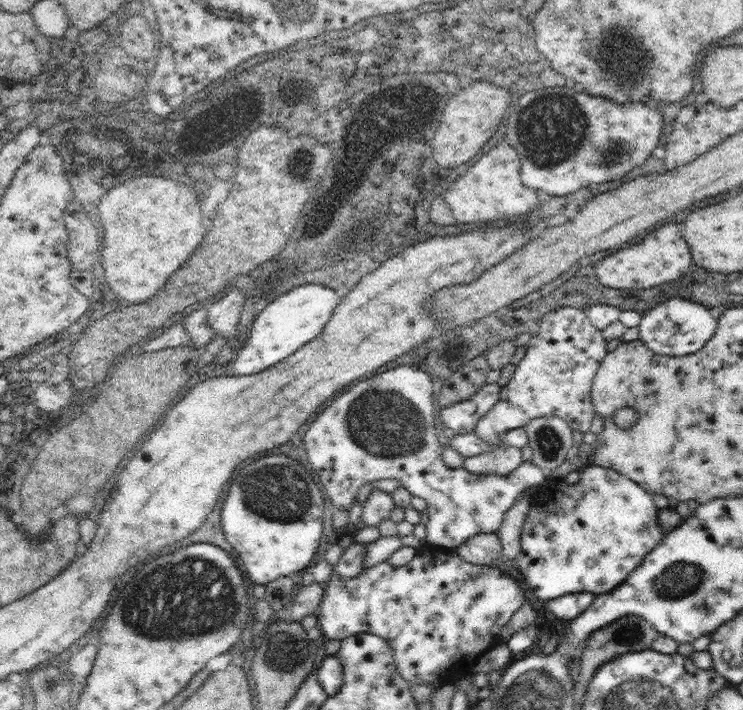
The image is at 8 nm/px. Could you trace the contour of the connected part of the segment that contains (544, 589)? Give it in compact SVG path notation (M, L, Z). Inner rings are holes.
M591 465L581 472L578 483L569 484L557 477L546 486L538 486L530 497L530 510L522 528L521 551L516 560L520 572L540 600L582 591L600 595L620 586L663 538L654 494L616 470Z

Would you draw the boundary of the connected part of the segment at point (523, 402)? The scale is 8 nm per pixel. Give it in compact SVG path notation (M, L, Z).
M564 306L546 313L527 344L526 355L512 378L501 387L499 401L478 421L478 437L499 447L508 431L525 427L538 417L560 417L581 433L591 430L595 410L591 390L600 363L608 354L602 331L592 324L586 310Z

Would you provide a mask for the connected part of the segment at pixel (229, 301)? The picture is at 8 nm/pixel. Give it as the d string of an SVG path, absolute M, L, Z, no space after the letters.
M233 286L222 295L218 301L214 302L208 309L208 323L215 335L229 339L234 336L245 297L239 288Z

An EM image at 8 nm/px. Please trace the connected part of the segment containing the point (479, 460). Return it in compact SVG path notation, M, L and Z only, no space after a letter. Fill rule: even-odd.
M513 447L496 448L493 451L476 454L472 458L465 458L464 469L474 474L496 474L506 476L516 470L522 461L522 452Z

